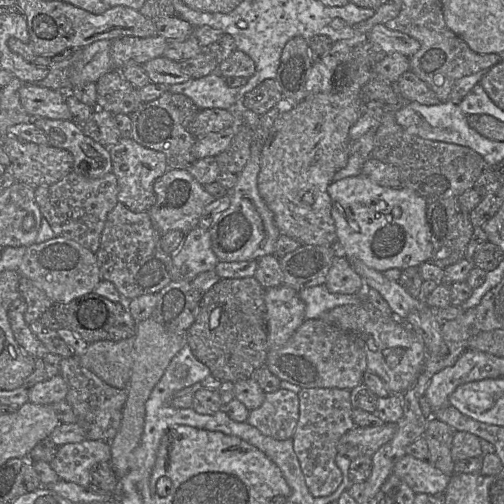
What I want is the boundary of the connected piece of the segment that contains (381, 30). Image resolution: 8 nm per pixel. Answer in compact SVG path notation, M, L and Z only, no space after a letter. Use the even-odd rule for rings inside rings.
M377 24L367 34L367 40L379 48L382 54L394 52L407 57L414 55L420 48L420 43L399 31L390 30L384 24Z

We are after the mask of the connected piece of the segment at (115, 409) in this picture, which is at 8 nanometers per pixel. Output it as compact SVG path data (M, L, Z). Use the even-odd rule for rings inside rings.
M73 355L62 358L61 361L60 374L68 385L65 401L72 407L77 417L77 423L85 431L86 439L111 441L120 428L127 392L125 389L107 384L89 369L82 366L79 357Z

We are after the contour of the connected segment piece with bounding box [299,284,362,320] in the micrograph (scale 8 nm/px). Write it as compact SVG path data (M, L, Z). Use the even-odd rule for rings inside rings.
M325 284L302 289L299 296L305 304L305 320L319 318L337 306L362 304L360 294L332 293Z

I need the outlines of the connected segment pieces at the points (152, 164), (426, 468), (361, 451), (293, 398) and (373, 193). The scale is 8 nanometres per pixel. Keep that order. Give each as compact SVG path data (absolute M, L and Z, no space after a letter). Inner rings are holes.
M121 137L108 149L112 160L112 172L117 179L117 200L133 212L148 212L156 202L154 183L168 170L165 154L139 144L132 137Z
M408 454L397 461L392 473L405 481L415 493L441 496L451 478L428 460L417 459Z
M383 423L380 426L354 426L338 441L338 453L350 460L373 454L396 432L396 423Z
M279 388L266 393L263 403L249 411L247 421L262 434L277 440L292 438L299 419L297 393Z
M358 174L331 182L327 192L331 198L331 215L337 234L336 251L341 252L347 259L358 259L368 267L384 272L392 268L403 270L420 266L431 257L432 244L427 223L428 203L412 189L381 186L366 176ZM394 206L399 206L402 210L402 215L398 218L392 216Z

